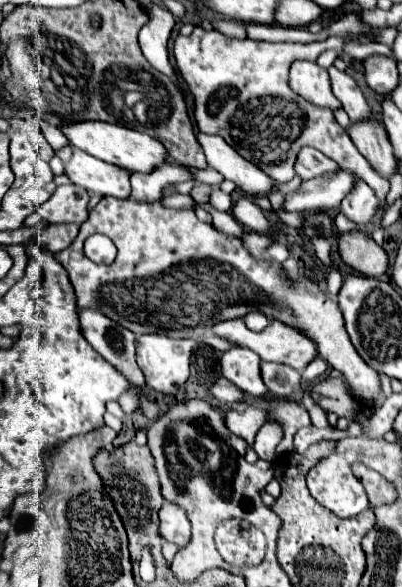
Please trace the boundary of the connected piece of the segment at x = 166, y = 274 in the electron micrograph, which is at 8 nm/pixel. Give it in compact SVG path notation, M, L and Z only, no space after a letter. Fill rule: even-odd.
M103 197L101 203L91 211L91 217L81 225L81 231L73 245L69 245L65 251L57 253L57 259L67 269L69 279L75 287L79 309L101 309L109 319L117 321L119 325L127 327L135 335L141 333L165 333L169 337L181 337L181 329L189 327L207 327L215 325L225 319L233 317L245 317L251 311L261 311L269 319L279 319L289 325L295 325L295 329L301 329L317 341L321 357L329 361L333 369L339 369L343 377L349 381L349 387L353 393L357 393L357 399L363 405L373 405L373 409L381 403L381 391L379 391L379 377L377 371L371 369L357 349L351 345L351 339L343 325L343 315L333 299L325 295L315 283L297 277L295 281L285 275L283 267L275 261L263 261L257 263L241 245L241 241L233 235L227 235L219 229L215 229L211 223L201 223L193 209L169 209L159 201L153 203L139 203L133 199L115 199L115 197ZM103 233L107 235L115 247L119 247L117 257L111 265L99 265L85 257L83 243L89 235Z

